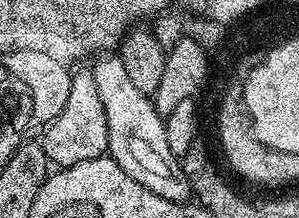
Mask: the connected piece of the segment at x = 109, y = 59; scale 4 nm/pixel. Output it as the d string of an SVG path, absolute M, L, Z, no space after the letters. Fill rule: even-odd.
M102 55L93 62L96 88L108 118L108 155L140 187L148 187L160 199L185 202L191 196L190 184L182 170L182 162L168 148L166 122L154 110L154 102L130 82L121 56Z

